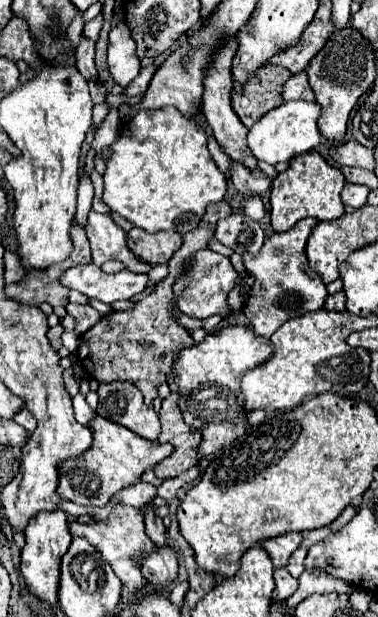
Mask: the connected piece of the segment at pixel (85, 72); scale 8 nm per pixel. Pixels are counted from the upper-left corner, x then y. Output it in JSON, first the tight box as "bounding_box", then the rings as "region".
{"bounding_box":[76,38,99,81],"region":[[[80,38],[77,48],[76,66],[78,71],[88,81],[97,80],[99,75],[95,65],[95,42],[86,38]]]}

